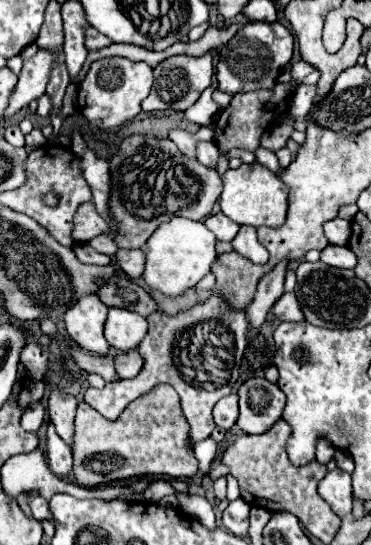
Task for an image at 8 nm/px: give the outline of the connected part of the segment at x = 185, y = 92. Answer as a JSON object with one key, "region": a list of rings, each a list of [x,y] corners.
{"region":[[[204,54],[198,58],[194,58],[194,56],[172,56],[154,68],[154,86],[152,86],[152,92],[148,94],[148,98],[142,102],[142,110],[144,112],[156,112],[156,110],[184,112],[212,84],[212,78],[214,78],[212,54]]]}

